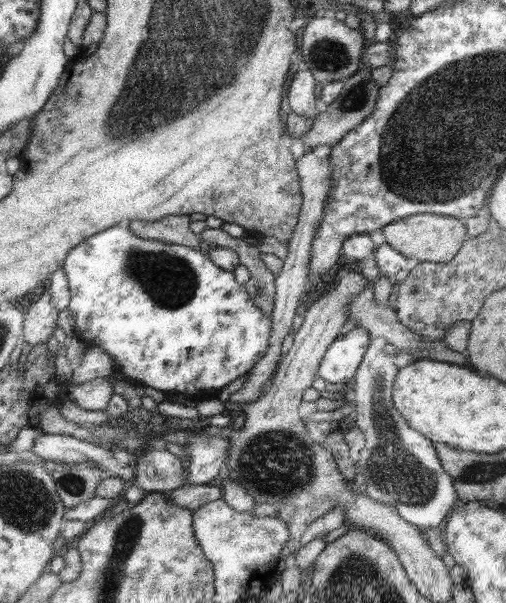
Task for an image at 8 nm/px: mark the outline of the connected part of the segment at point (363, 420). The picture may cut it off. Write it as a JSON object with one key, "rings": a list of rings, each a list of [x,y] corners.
{"rings":[[[368,347],[368,353],[363,355],[360,367],[351,383],[351,397],[356,410],[355,425],[364,434],[364,447],[360,449],[356,465],[358,472],[366,480],[365,495],[383,505],[390,505],[404,521],[418,530],[438,527],[452,503],[456,501],[456,490],[453,479],[449,477],[436,456],[432,441],[425,438],[418,430],[412,429],[407,420],[398,413],[391,399],[391,391],[395,383],[395,375],[399,369],[394,364],[395,355],[386,354],[383,349]]]}

